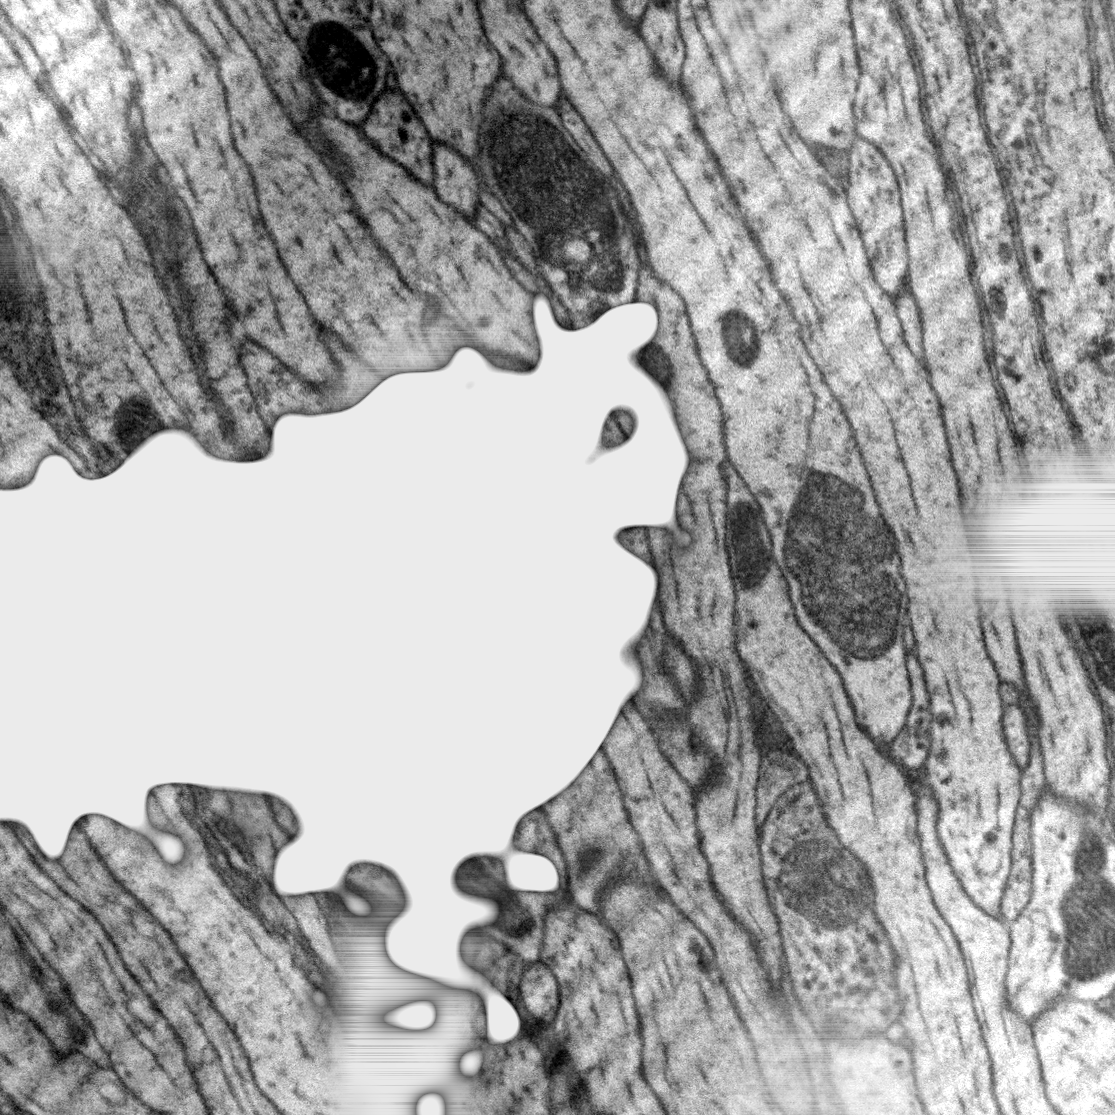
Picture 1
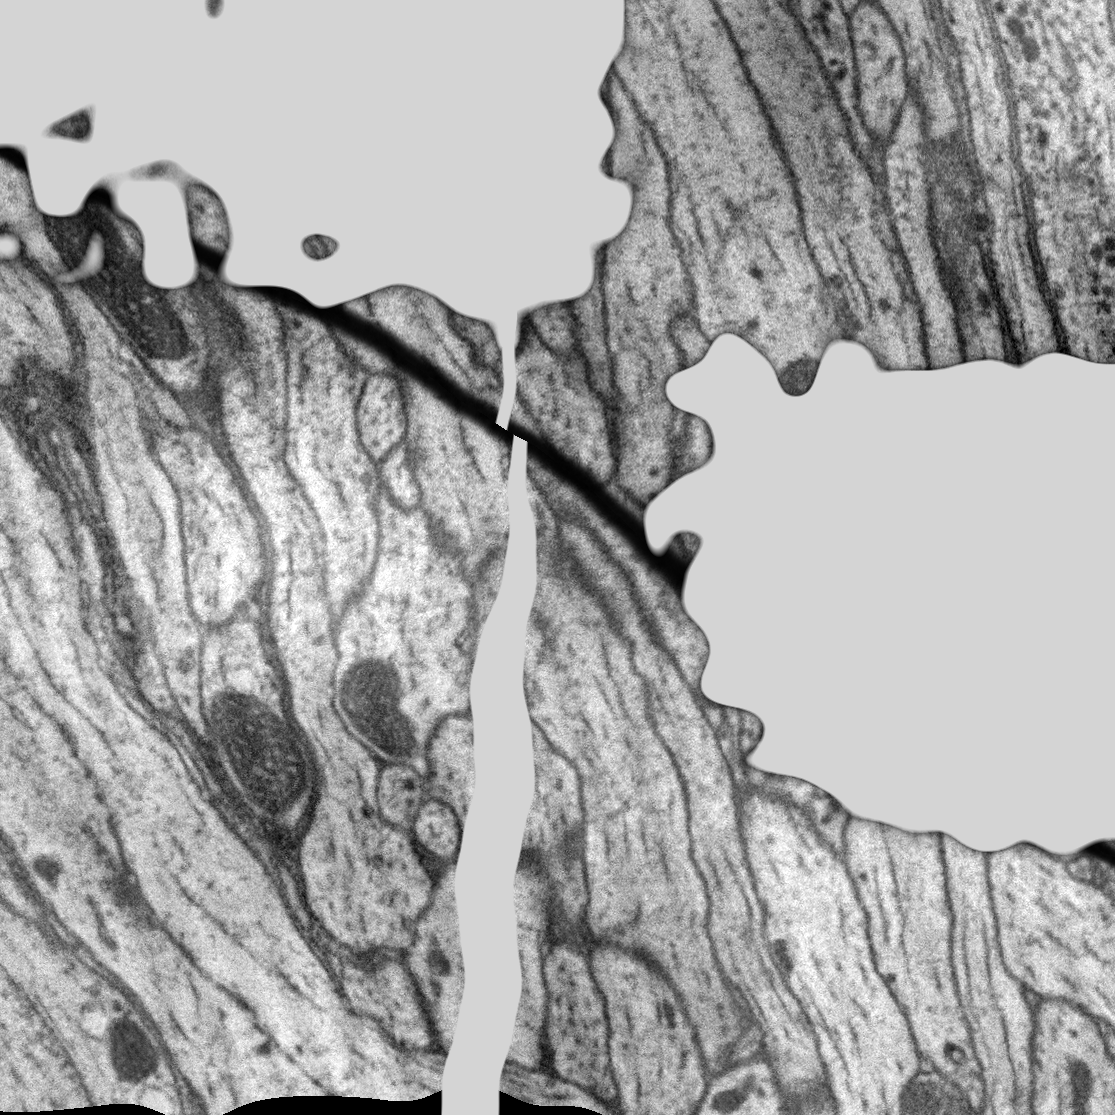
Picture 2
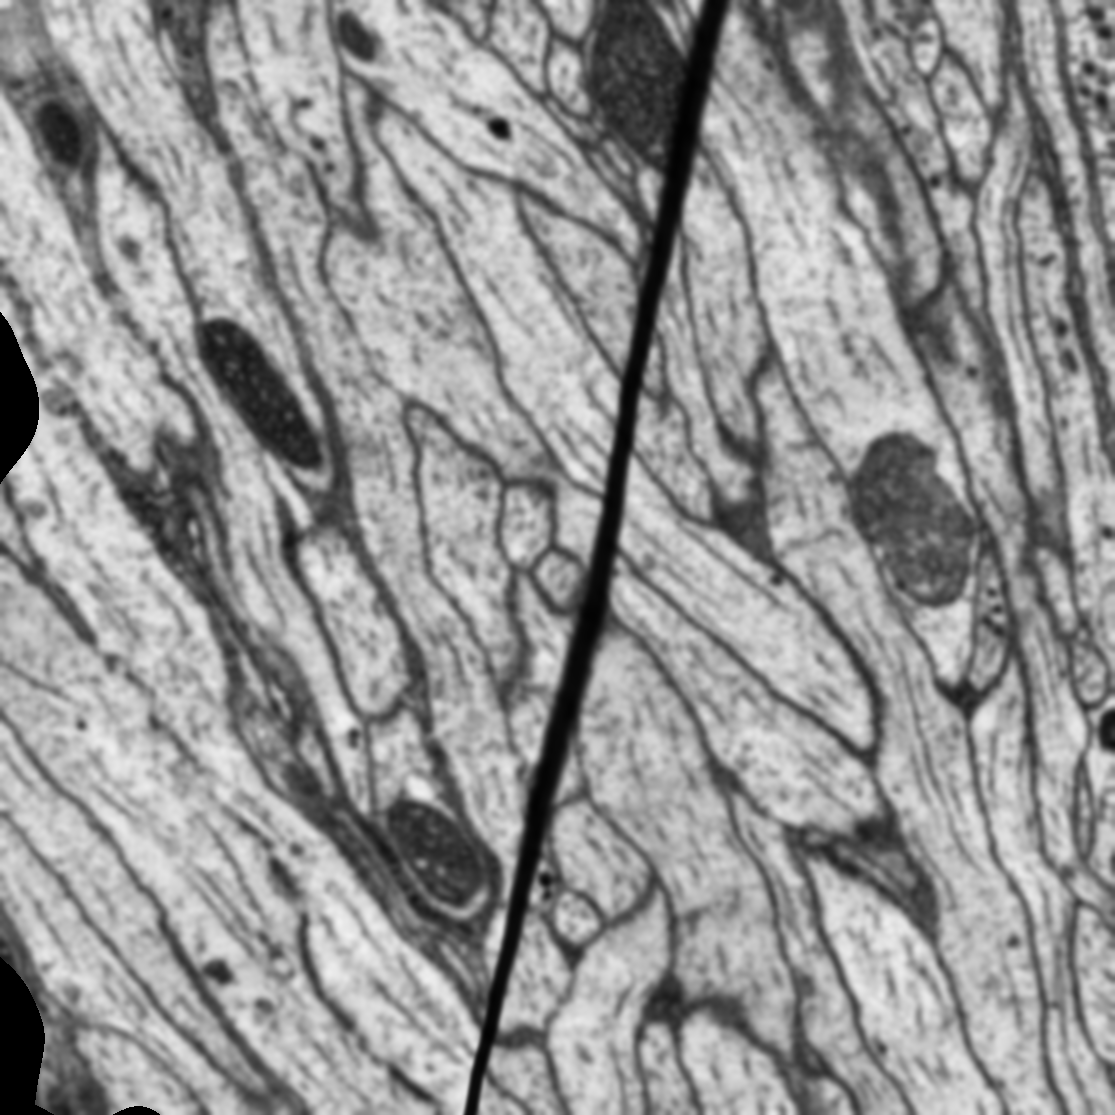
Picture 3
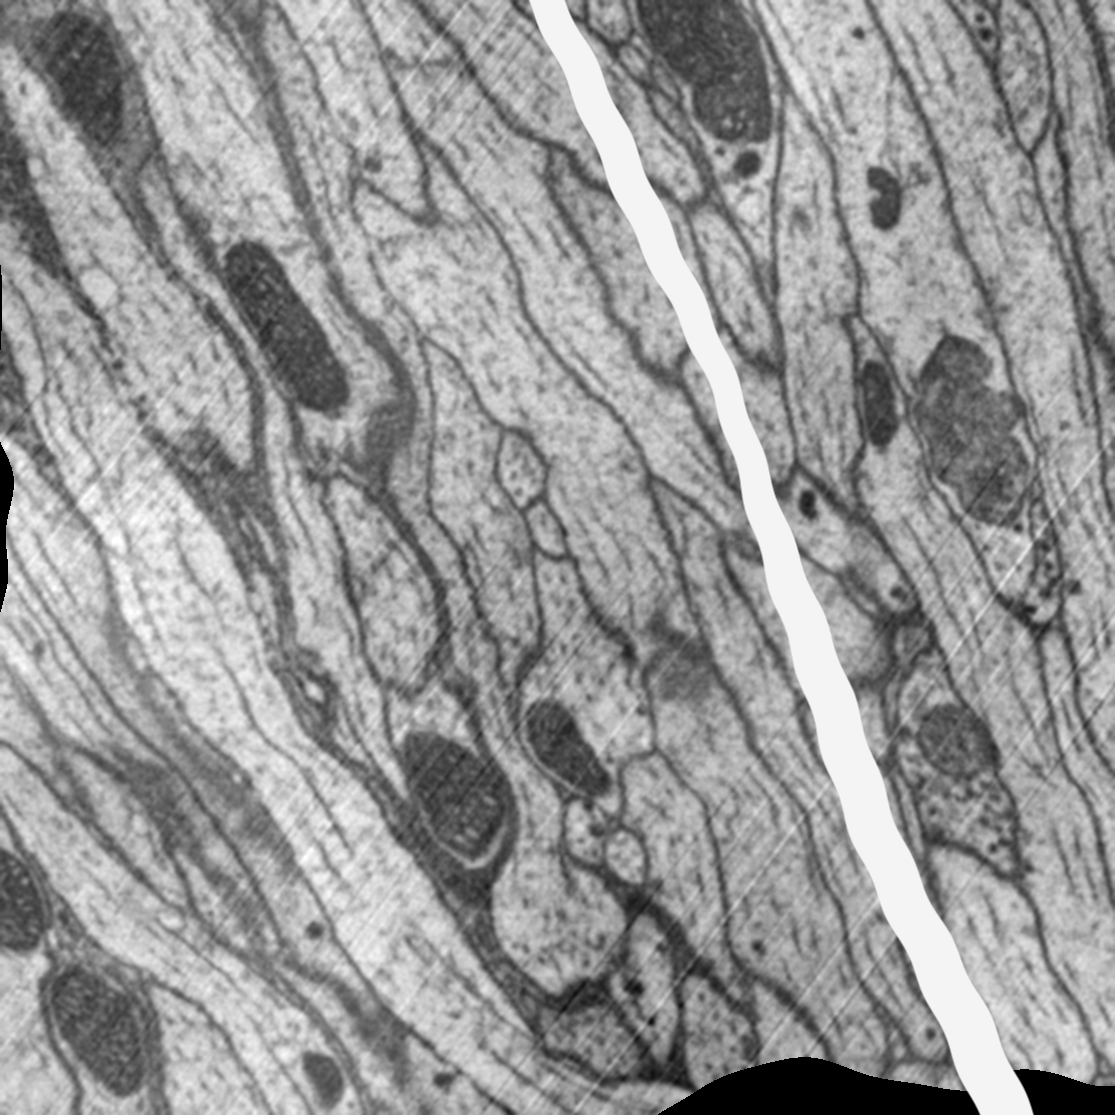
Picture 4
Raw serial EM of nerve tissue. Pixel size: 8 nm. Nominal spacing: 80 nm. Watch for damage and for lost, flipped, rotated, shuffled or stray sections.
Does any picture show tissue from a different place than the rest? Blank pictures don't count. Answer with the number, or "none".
none

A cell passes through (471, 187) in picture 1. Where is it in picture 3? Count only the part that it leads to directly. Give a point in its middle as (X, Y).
(564, 71)

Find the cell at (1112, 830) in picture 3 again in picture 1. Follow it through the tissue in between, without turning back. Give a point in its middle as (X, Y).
(1078, 937)

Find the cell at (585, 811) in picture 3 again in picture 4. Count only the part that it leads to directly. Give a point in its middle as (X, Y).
(683, 881)

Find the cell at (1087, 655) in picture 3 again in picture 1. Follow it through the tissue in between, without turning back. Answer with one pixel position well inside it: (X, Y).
(1015, 730)

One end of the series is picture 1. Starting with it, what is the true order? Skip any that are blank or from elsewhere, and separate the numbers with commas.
1, 4, 2, 3

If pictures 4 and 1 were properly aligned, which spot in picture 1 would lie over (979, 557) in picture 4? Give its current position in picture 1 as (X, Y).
(851, 694)

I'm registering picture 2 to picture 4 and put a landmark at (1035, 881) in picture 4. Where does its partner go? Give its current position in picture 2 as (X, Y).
(869, 879)

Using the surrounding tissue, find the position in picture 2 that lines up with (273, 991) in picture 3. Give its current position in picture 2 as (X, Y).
(98, 886)

